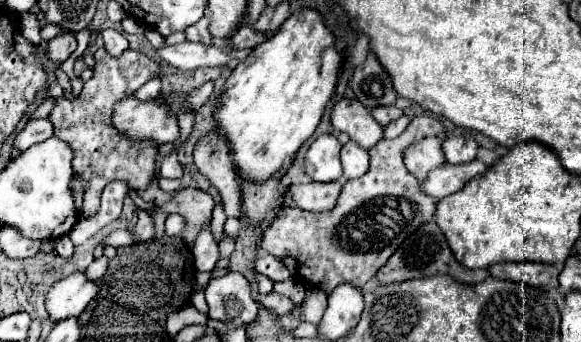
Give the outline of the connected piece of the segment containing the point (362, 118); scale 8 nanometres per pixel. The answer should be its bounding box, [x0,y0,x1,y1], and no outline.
[332,99,384,149]

